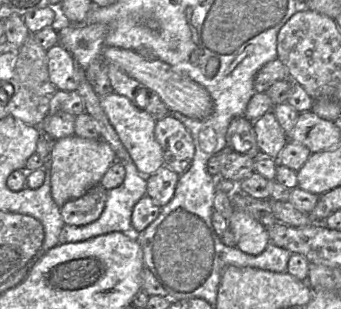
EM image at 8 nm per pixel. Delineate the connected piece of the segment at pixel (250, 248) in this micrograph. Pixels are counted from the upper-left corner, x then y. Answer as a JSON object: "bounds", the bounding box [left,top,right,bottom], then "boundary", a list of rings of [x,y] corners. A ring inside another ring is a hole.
{"bounds":[228,208,270,255],"boundary":[[[241,208],[233,209],[228,227],[236,239],[236,247],[250,255],[261,254],[270,243],[268,230]]]}

